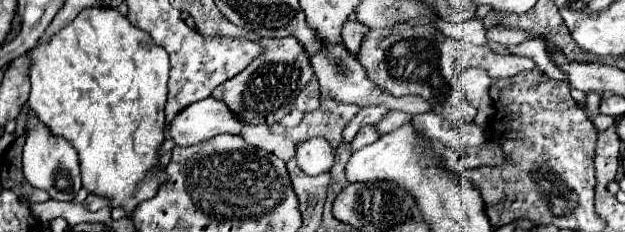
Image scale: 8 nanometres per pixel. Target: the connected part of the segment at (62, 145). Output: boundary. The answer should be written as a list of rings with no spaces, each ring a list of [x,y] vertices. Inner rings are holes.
[[[23,105],[23,111],[27,113],[25,147],[23,147],[23,173],[25,173],[25,179],[33,187],[45,189],[57,201],[71,201],[77,195],[77,191],[81,189],[81,173],[79,173],[77,151],[73,149],[73,145],[67,139],[55,137],[53,133],[49,133],[49,129],[39,121],[39,117],[35,113],[31,113],[31,109],[27,105]],[[59,169],[67,171],[67,175],[71,179],[71,187],[69,189],[57,189],[55,187],[55,175],[57,175]]]

